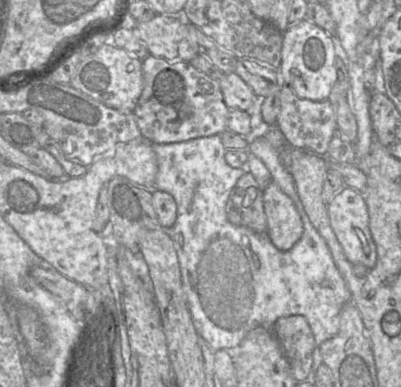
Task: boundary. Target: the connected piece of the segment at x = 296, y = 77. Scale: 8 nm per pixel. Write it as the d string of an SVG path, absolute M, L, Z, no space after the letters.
M306 19L289 27L283 33L280 71L285 85L300 98L312 101L328 99L335 80L335 58L331 36Z

